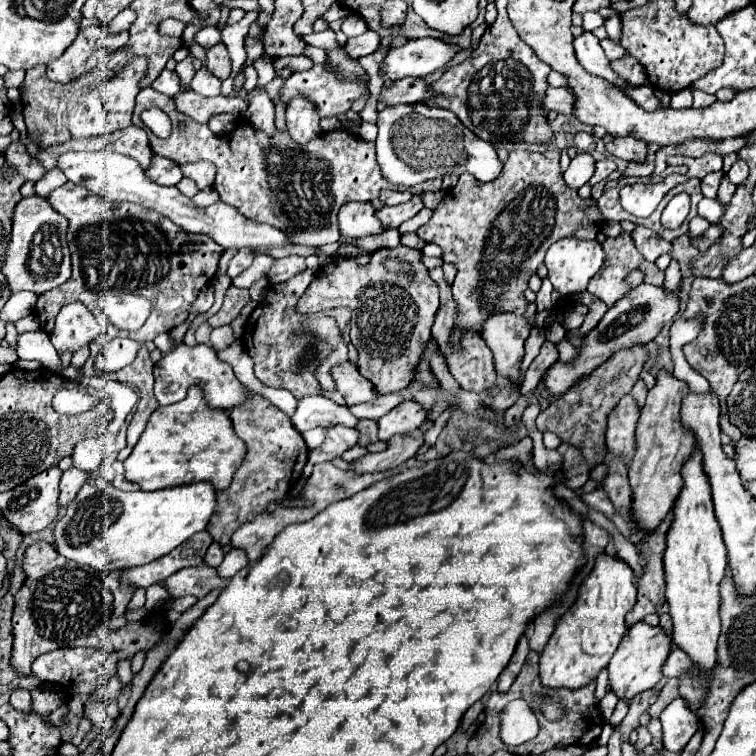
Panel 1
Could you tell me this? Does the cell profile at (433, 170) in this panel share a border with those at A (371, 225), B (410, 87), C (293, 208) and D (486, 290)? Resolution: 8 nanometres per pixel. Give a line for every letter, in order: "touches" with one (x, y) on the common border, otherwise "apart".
A: apart
B: touches (403, 103)
C: touches (380, 166)
D: touches (481, 181)

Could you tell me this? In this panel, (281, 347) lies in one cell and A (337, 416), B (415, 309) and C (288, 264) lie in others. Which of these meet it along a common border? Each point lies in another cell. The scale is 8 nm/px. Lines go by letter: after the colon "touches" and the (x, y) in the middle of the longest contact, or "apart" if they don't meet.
A: touches (309, 395)
B: touches (302, 296)
C: touches (290, 278)

